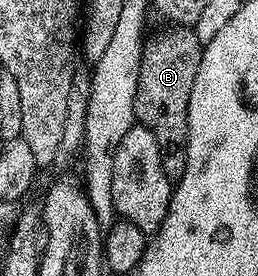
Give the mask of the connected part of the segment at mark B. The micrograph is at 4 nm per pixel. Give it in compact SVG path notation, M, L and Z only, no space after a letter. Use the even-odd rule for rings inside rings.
M161 26L157 33L144 41L139 66L139 86L135 90L135 120L142 124L151 134L155 134L155 142L161 148L163 174L167 174L170 182L183 178L183 170L187 166L187 138L189 137L189 103L191 102L191 86L195 86L195 74L199 74L201 49L203 42L196 31L189 26Z

